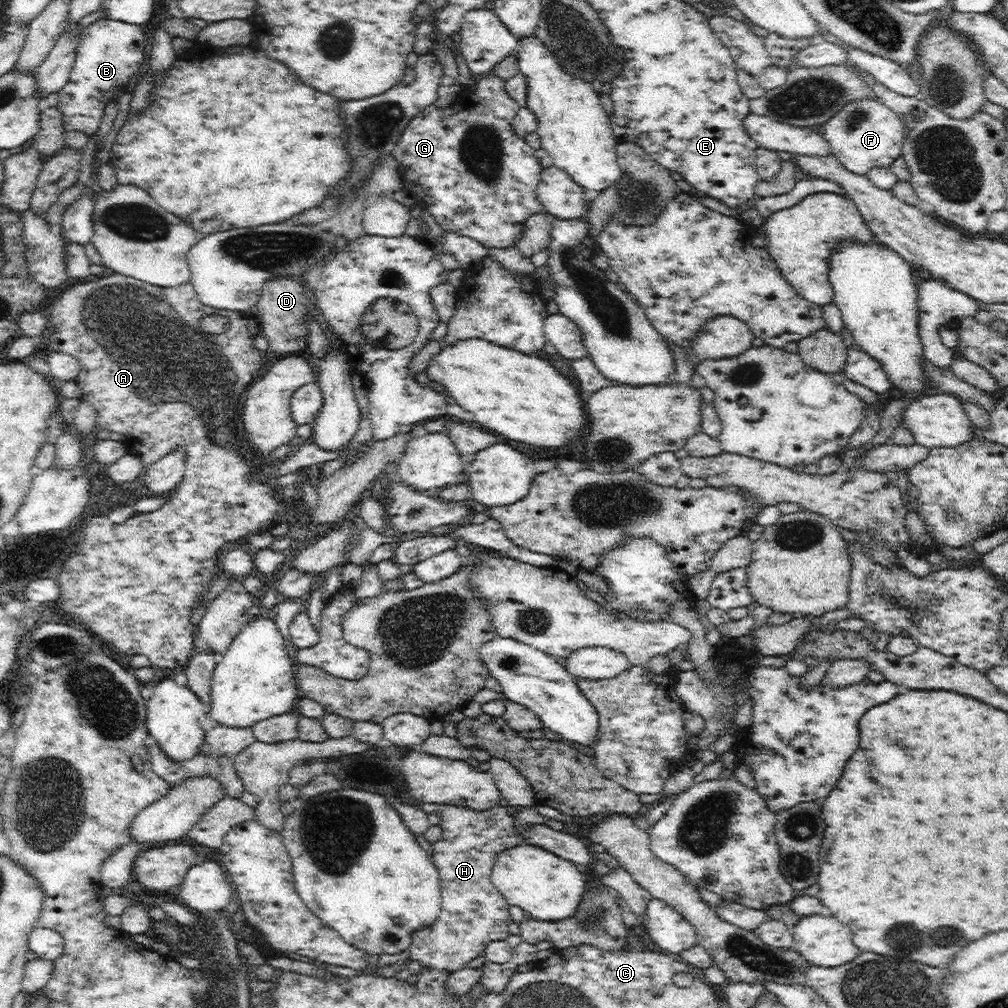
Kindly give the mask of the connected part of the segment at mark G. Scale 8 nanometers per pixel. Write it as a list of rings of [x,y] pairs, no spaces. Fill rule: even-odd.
[[[490,72],[482,75],[480,80],[475,82],[474,89],[470,90],[468,87],[462,88],[456,100],[449,107],[442,109],[433,104],[432,106],[426,106],[418,116],[414,116],[408,122],[408,126],[402,132],[402,136],[396,142],[396,146],[394,146],[391,154],[398,161],[404,187],[410,186],[410,196],[416,202],[422,202],[427,213],[435,218],[435,221],[444,231],[472,238],[474,241],[483,244],[486,248],[508,248],[514,246],[514,241],[518,241],[520,236],[522,236],[524,223],[530,216],[542,211],[542,203],[537,197],[537,186],[538,182],[540,182],[540,172],[542,172],[543,166],[539,163],[535,149],[526,143],[524,136],[518,136],[512,126],[512,121],[520,108],[521,106],[508,95],[505,80]]]

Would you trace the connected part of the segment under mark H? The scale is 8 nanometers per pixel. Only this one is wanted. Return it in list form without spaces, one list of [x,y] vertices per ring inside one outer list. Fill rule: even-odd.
[[[422,803],[420,809],[425,811],[427,815],[437,812],[442,820],[439,824],[442,828],[441,837],[432,843],[433,854],[431,856],[440,877],[442,902],[437,922],[434,922],[434,925],[431,925],[427,930],[421,929],[413,935],[409,949],[410,958],[418,960],[425,968],[437,968],[438,970],[445,970],[446,973],[452,973],[462,970],[473,958],[482,956],[493,941],[508,938],[511,922],[510,905],[492,884],[491,872],[495,860],[502,850],[514,848],[514,846],[526,843],[527,840],[516,830],[515,817],[506,811],[506,807],[499,804],[486,810],[477,811],[452,804]]]

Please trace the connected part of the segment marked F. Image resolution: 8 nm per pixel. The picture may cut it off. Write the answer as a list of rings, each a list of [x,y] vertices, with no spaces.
[[[878,99],[853,101],[840,108],[820,127],[820,134],[830,145],[830,152],[850,172],[866,175],[874,167],[890,167],[902,156],[905,126],[902,119]]]

